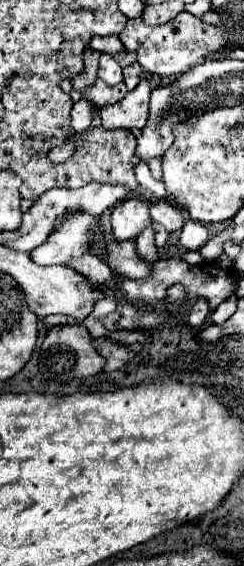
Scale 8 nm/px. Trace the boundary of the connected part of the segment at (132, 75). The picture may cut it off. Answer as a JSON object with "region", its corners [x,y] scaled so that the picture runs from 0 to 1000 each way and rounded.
{"region":[[[545,111],[545,115],[512,118],[512,122],[504,122],[504,133],[512,133],[512,150],[520,150],[520,157],[545,161],[545,157],[561,154],[561,147],[578,143],[578,115]]]}

